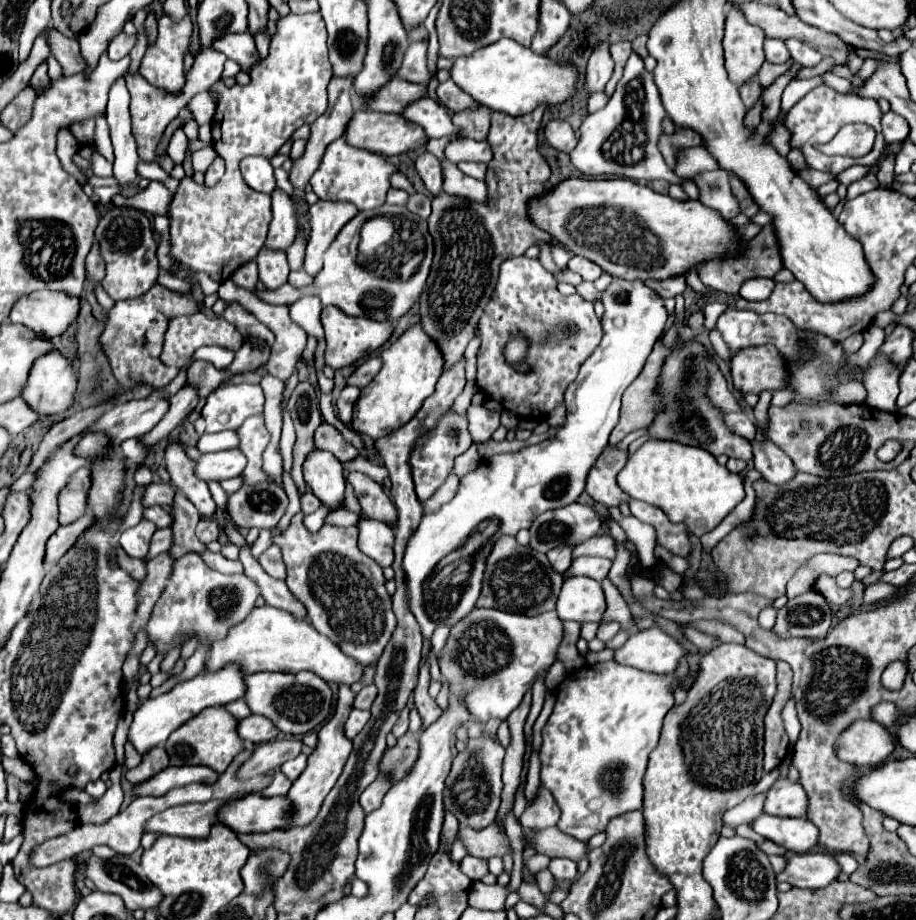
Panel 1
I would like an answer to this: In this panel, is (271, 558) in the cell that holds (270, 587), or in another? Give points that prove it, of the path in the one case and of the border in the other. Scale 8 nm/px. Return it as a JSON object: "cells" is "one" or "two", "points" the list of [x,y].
{"cells":"two","points":[[259,559],[261,566],[265,569],[265,572],[267,572],[267,574],[270,574],[275,578],[285,581]]}

